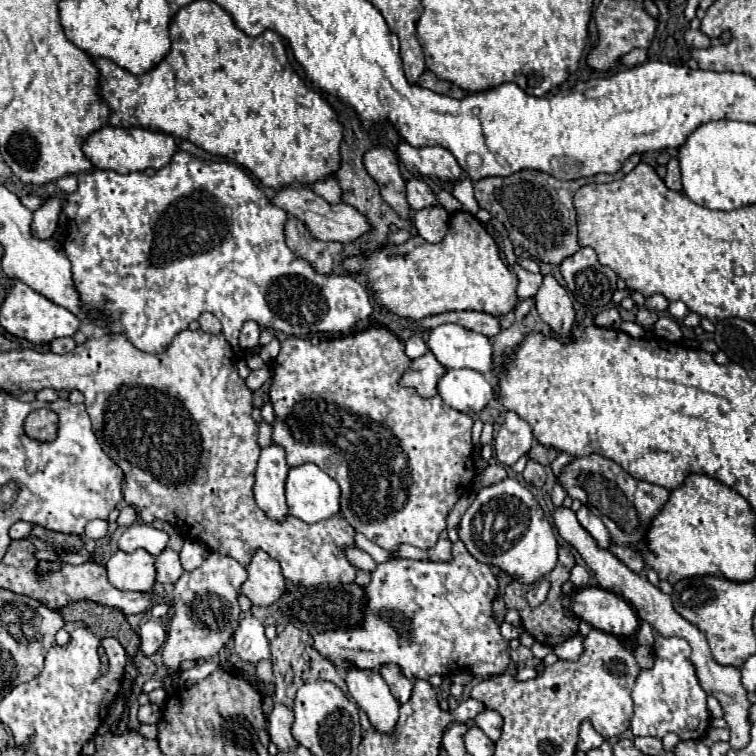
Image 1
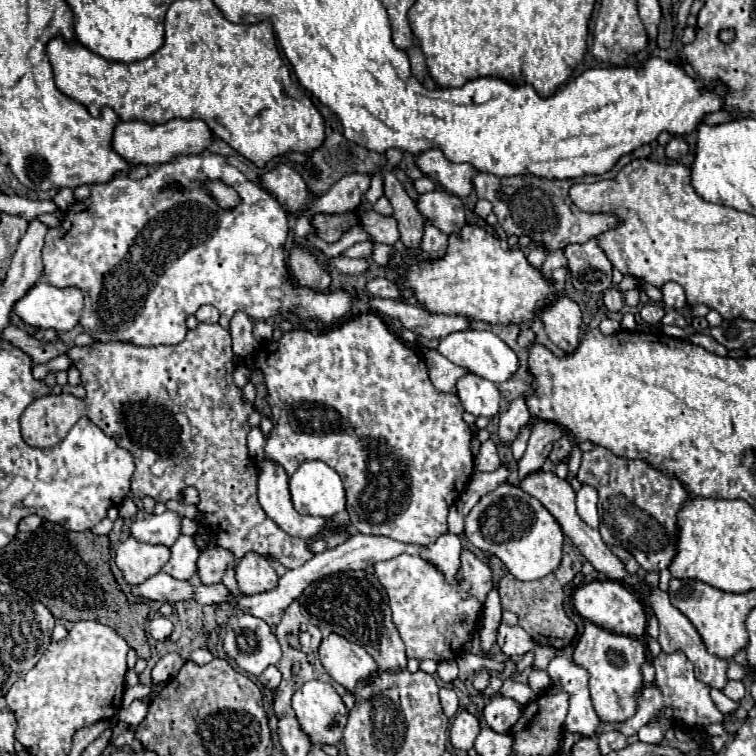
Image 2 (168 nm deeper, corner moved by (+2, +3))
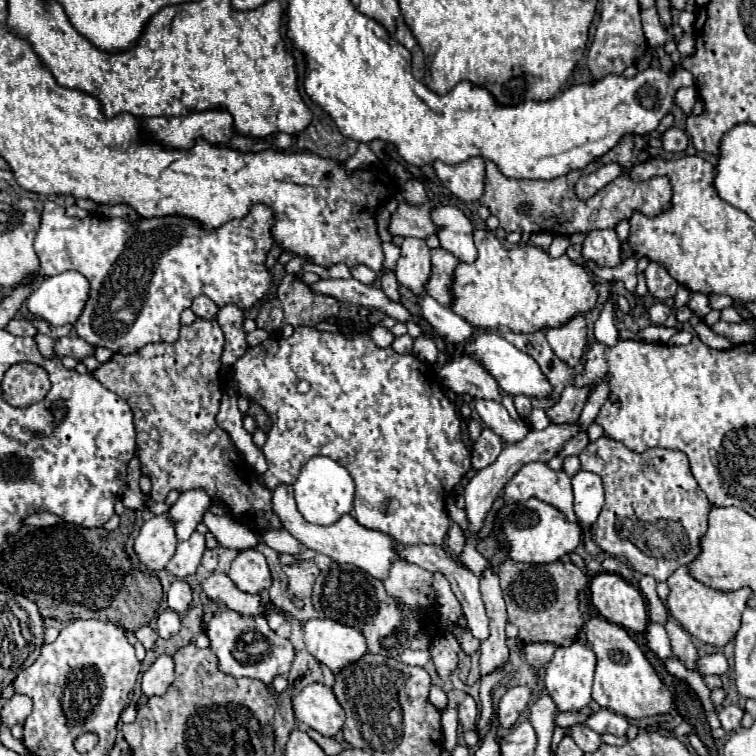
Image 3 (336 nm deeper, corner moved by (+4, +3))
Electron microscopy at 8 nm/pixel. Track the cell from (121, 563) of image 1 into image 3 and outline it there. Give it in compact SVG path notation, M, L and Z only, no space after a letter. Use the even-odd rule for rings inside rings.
M164 513L152 517L140 527L140 533L134 539L134 553L148 571L162 571L174 555L176 543L172 523L168 521L168 513Z

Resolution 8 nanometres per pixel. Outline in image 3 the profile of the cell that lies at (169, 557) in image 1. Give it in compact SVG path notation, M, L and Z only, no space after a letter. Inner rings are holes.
M194 531L188 541L178 543L174 557L166 565L166 571L170 575L178 577L178 579L184 579L188 575L194 575L196 569L200 567L200 559L202 559L202 553L204 551L206 551L204 535Z

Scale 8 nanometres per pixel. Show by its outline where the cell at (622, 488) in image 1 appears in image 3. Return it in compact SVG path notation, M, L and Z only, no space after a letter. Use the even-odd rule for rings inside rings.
M600 437L580 453L580 465L584 471L600 475L604 483L606 503L598 515L598 521L590 527L592 539L600 545L604 553L624 559L634 571L642 575L652 575L656 581L666 581L678 567L688 565L700 553L698 543L700 535L704 535L708 527L710 503L692 477L688 457L682 451L648 449L644 453L634 453L628 451L620 441Z

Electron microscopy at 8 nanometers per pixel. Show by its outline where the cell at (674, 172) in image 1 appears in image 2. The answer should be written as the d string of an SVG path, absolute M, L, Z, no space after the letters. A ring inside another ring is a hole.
M672 137L672 141L666 145L666 155L670 159L680 159L688 153L688 143L682 137Z

